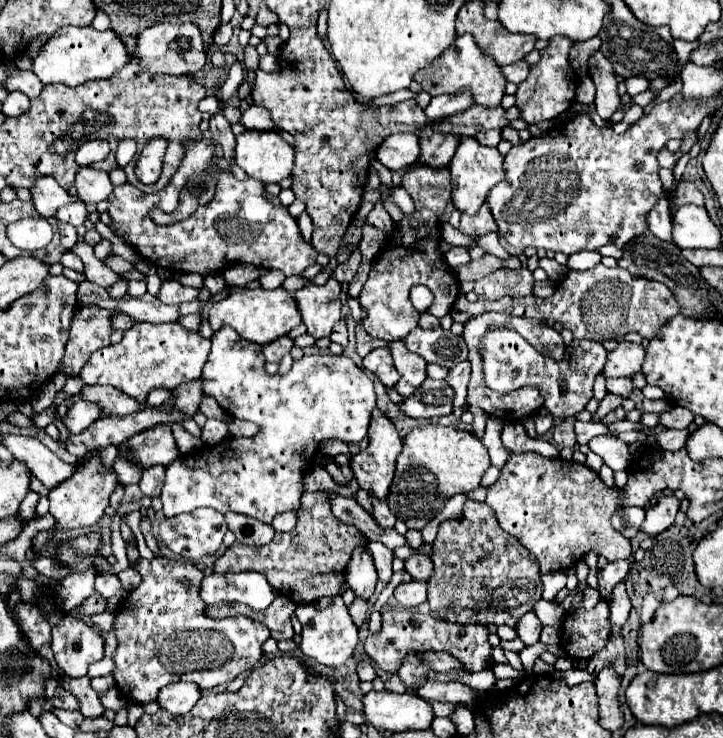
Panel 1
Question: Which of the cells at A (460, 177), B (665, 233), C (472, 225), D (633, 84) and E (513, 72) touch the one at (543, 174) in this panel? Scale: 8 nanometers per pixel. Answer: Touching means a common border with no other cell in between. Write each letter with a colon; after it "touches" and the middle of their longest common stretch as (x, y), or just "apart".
A: touches (501, 180)
B: touches (652, 210)
C: touches (492, 215)
D: apart
E: apart

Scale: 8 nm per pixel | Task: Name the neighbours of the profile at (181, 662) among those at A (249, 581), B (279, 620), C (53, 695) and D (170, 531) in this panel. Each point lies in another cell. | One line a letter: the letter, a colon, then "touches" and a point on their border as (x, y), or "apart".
A: touches (199, 593)
B: touches (261, 623)
C: apart
D: touches (188, 560)

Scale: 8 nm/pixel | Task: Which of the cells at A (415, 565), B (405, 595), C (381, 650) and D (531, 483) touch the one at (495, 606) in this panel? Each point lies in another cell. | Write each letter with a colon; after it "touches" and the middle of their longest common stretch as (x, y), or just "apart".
A: touches (432, 568)
B: touches (426, 590)
C: touches (455, 622)
D: touches (514, 536)

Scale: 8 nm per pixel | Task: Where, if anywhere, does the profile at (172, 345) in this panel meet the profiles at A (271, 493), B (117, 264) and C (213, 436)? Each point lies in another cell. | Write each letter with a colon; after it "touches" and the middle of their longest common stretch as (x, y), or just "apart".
A: touches (206, 358)
B: apart
C: apart

